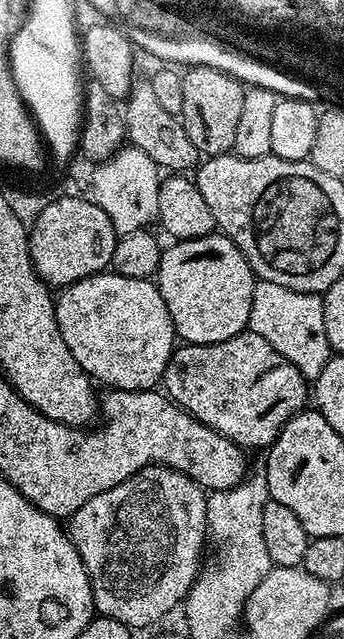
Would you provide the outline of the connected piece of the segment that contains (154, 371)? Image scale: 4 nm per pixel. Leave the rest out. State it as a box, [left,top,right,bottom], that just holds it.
[55,270,177,392]

